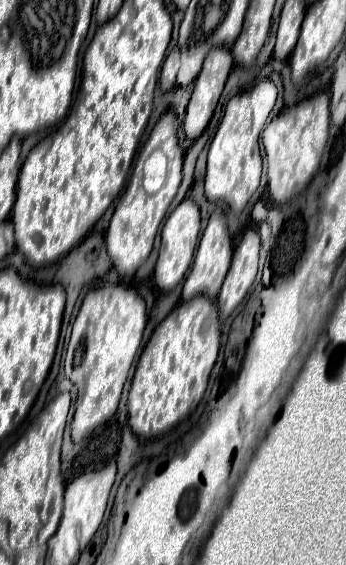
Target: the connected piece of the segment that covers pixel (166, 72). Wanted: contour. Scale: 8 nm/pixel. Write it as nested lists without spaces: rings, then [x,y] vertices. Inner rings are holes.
[[[174,47],[160,71],[160,89],[162,91],[170,91],[172,87],[176,87],[176,73],[178,73],[178,65],[180,65],[180,49]]]

